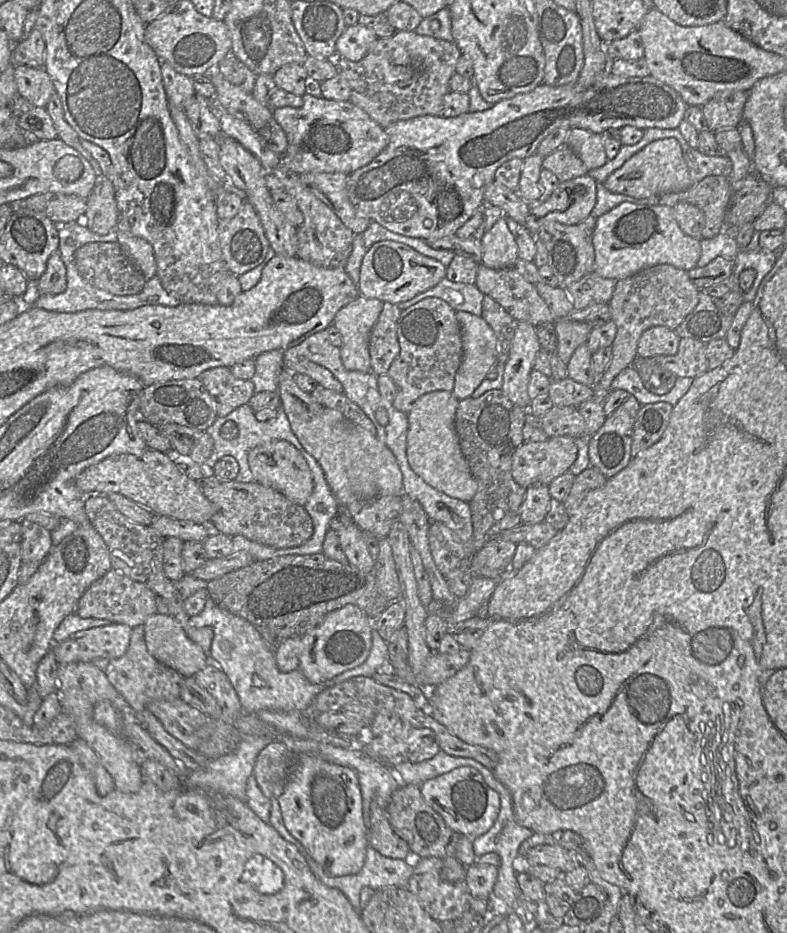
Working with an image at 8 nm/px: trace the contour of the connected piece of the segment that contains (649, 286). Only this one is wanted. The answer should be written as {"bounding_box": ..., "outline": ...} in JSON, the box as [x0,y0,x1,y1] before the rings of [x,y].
{"bounding_box":[597,264,700,390],"outline":[[[670,264],[645,268],[638,273],[617,281],[608,302],[610,320],[617,327],[616,337],[611,345],[612,358],[604,373],[598,378],[597,389],[611,390],[614,378],[632,366],[637,358],[637,345],[642,333],[654,326],[675,329],[696,307],[700,289],[691,281],[688,271]]]}

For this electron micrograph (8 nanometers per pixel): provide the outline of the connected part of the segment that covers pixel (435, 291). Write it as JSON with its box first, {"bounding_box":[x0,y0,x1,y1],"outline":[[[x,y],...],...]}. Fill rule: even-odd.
{"bounding_box":[397,278,485,316],"outline":[[[444,278],[434,287],[416,295],[410,300],[398,303],[397,306],[403,310],[429,297],[444,300],[455,311],[465,311],[481,316],[482,302],[485,295],[475,284],[453,282]]]}

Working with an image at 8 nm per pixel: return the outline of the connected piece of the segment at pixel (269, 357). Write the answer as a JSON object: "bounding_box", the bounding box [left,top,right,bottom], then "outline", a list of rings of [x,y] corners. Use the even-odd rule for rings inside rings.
{"bounding_box":[251,351,284,393],"outline":[[[283,351],[263,352],[255,358],[255,365],[255,374],[251,378],[255,393],[263,391],[278,392],[278,376],[284,369]]]}

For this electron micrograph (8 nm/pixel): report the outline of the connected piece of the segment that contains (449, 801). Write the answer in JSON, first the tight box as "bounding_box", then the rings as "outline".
{"bounding_box":[420,766,500,838],"outline":[[[463,766],[424,782],[420,792],[425,802],[454,831],[469,838],[486,833],[495,823],[500,810],[499,794],[490,788],[473,767]]]}

